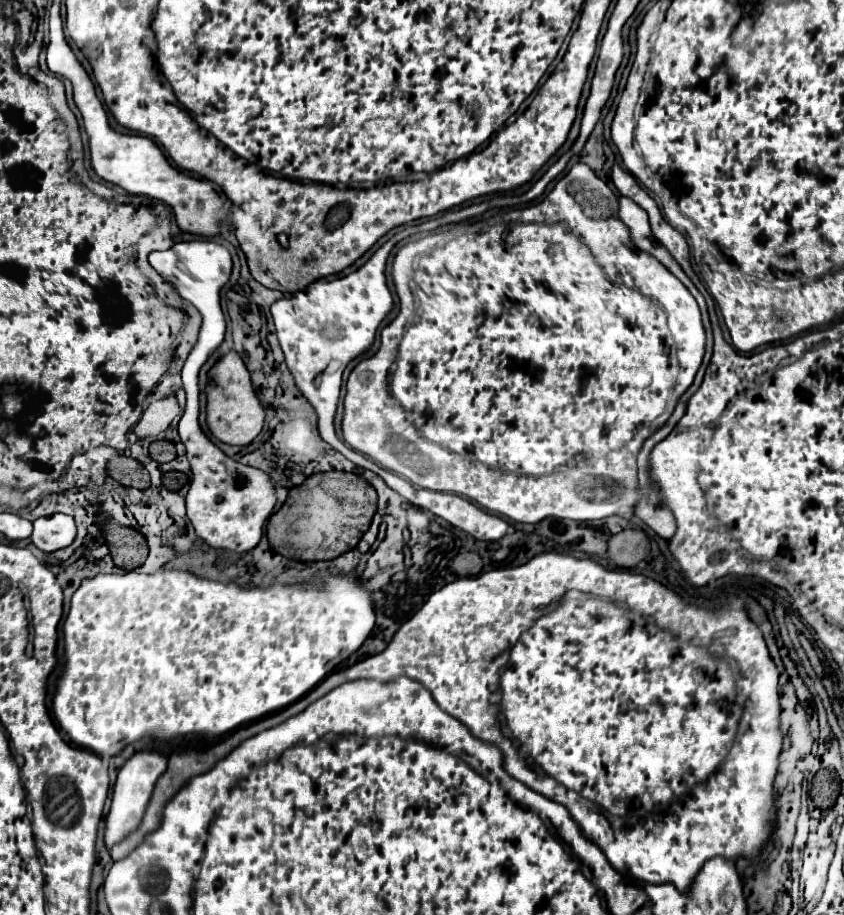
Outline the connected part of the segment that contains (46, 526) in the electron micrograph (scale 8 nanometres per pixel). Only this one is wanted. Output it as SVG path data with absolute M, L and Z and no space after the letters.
M62 513L50 515L50 517L40 517L34 521L34 533L32 533L32 543L44 551L52 553L58 549L68 547L76 537L76 525L74 519Z

